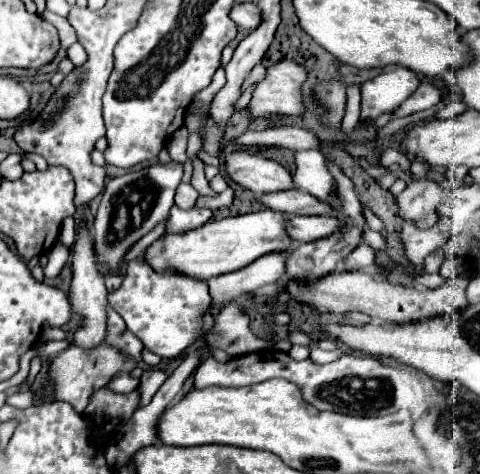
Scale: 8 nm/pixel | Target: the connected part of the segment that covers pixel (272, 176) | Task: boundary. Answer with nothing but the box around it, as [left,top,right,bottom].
[224,149,292,195]

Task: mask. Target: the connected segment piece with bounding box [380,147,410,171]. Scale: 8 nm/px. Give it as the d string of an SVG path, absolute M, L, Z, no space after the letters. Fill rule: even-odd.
M392 147L382 151L380 163L382 163L382 167L388 167L388 163L398 163L398 165L400 165L402 169L406 169L406 171L408 171L408 167L410 167L410 161L408 161L406 153L402 153L402 151L398 151L398 149L392 149Z

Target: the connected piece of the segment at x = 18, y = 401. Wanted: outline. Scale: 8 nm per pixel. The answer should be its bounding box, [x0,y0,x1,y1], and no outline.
[6,393,34,409]

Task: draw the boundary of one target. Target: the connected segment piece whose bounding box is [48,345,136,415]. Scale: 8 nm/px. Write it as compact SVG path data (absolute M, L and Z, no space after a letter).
M70 345L66 351L58 353L52 363L50 363L50 369L48 369L48 383L50 383L50 389L52 389L52 395L54 399L58 401L66 401L74 407L76 413L84 413L86 405L88 405L88 399L92 395L92 391L96 387L104 387L108 385L108 381L120 373L120 371L130 371L134 369L134 361L130 361L128 355L122 355L118 353L118 349L110 347L110 345L104 345L104 347L98 347L98 349L92 349L92 351L80 351L78 347Z

